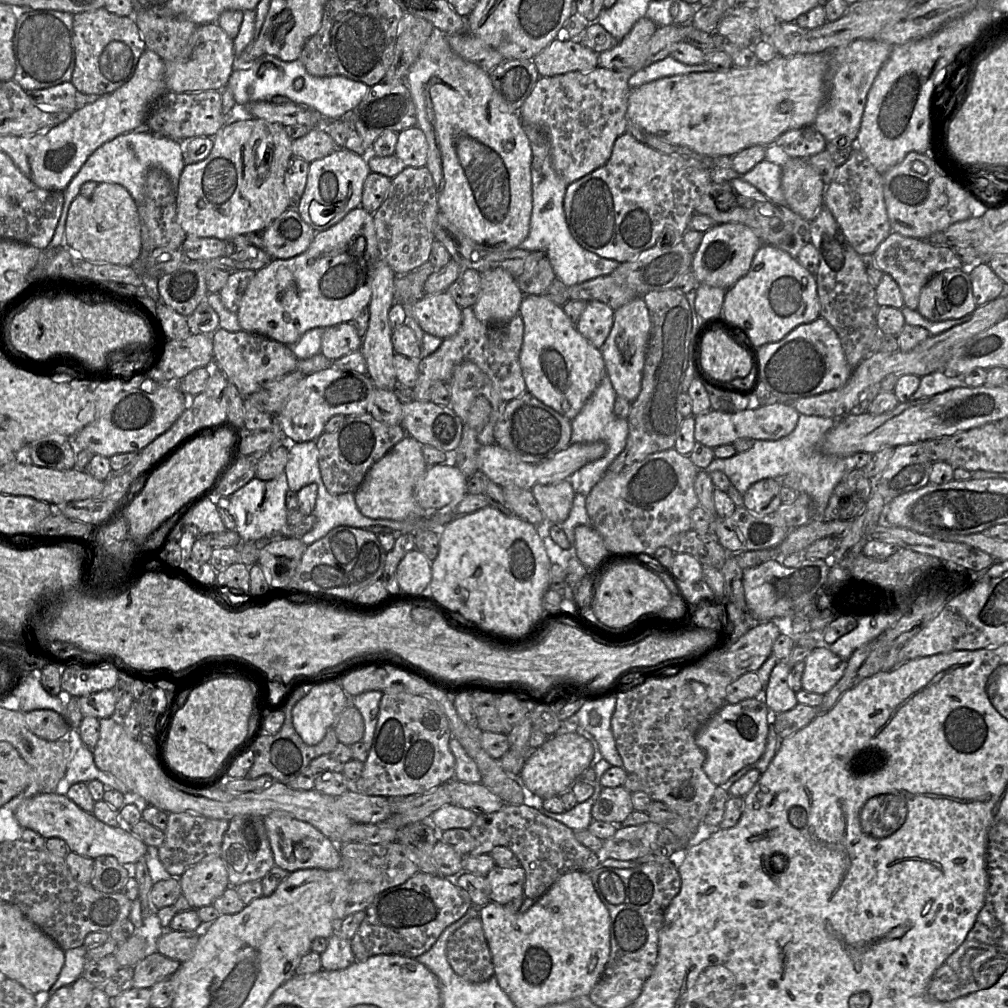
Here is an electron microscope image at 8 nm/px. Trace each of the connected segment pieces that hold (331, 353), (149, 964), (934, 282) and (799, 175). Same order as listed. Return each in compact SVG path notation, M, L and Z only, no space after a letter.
M343 322L325 329L321 339L321 353L331 361L361 350L360 337L352 322Z
M160 953L146 956L134 966L132 987L151 988L155 983L171 977L180 967L181 962Z
M968 268L942 271L933 276L920 293L917 311L927 320L939 322L971 315L978 306L974 300Z
M789 158L782 168L781 188L786 206L806 221L813 221L824 206L826 185L807 159Z

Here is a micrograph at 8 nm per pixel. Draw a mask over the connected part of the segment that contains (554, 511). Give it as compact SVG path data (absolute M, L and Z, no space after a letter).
M568 480L536 484L530 491L547 523L560 524L567 518L574 497L574 491Z

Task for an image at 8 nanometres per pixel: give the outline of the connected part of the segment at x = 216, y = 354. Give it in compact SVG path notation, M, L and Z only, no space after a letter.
M219 327L211 336L213 342L212 367L217 367L228 382L236 386L242 397L253 394L265 382L297 370L298 359L291 348L263 335L243 330L229 332Z

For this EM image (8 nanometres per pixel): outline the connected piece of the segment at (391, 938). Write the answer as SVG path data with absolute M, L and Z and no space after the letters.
M418 871L404 883L377 894L365 909L365 917L350 939L356 961L379 954L417 958L452 923L473 905L467 891L448 878Z

